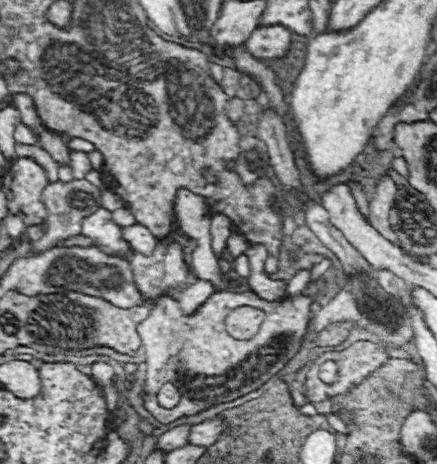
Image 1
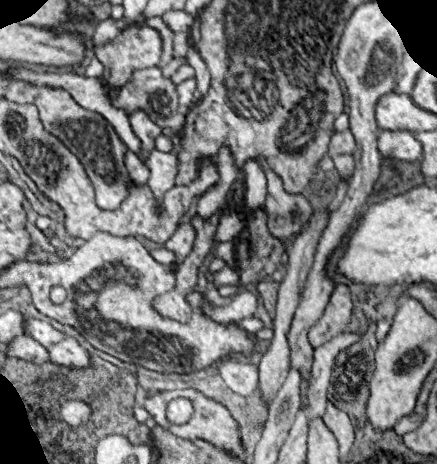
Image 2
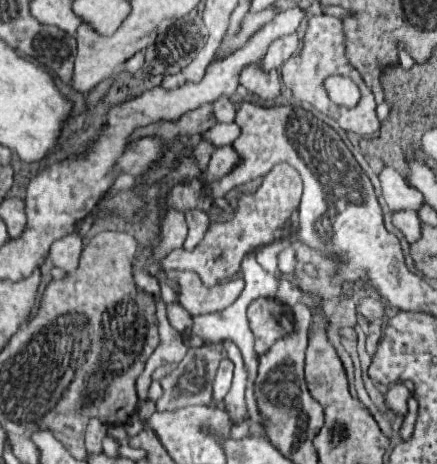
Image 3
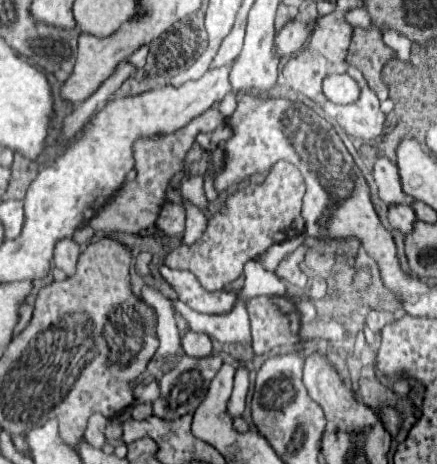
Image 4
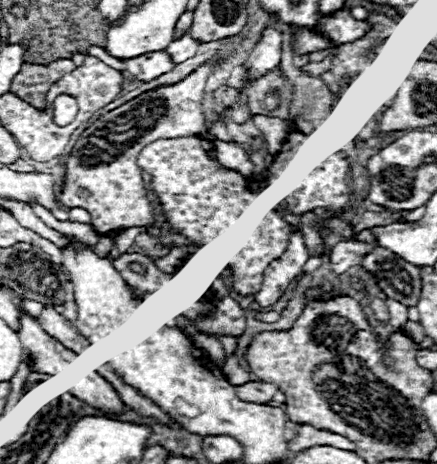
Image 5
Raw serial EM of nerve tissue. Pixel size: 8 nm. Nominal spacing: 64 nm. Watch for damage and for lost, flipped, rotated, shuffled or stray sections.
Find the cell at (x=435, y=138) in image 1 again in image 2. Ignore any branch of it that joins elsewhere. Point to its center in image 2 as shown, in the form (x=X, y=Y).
(x=407, y=353)

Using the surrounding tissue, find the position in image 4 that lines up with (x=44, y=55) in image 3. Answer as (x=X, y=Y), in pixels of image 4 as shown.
(x=44, y=55)

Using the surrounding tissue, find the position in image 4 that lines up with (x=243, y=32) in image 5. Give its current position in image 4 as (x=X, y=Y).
(x=406, y=274)

